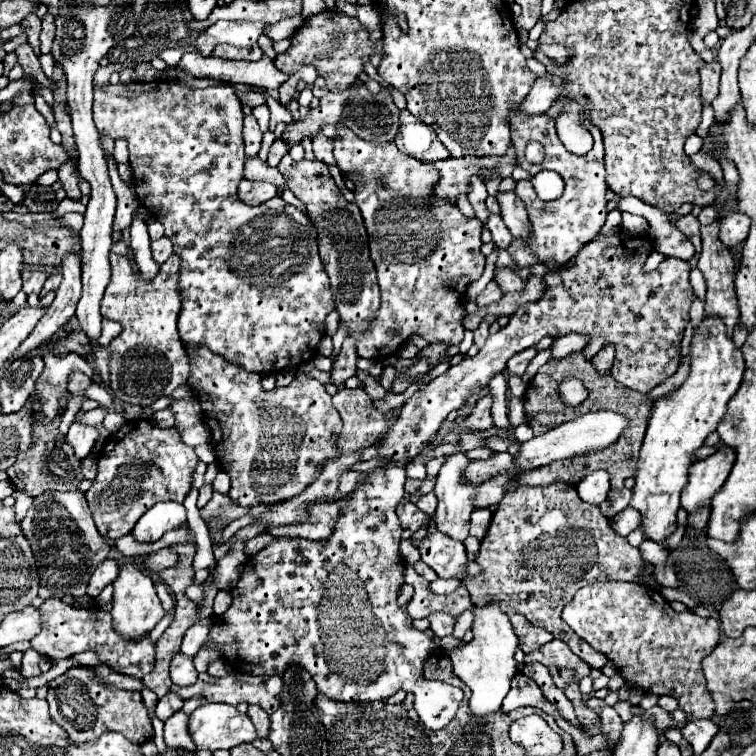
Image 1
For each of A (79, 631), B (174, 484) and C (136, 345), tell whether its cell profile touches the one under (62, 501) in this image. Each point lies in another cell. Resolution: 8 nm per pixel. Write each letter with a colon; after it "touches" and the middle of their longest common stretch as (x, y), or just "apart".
A: touches (53, 597)
B: touches (92, 517)
C: apart

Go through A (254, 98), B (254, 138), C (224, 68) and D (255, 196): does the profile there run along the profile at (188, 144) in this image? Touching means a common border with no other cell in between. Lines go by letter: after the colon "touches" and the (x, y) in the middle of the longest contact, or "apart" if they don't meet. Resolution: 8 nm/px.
A: touches (239, 96)
B: touches (242, 137)
C: touches (230, 83)
D: touches (247, 203)

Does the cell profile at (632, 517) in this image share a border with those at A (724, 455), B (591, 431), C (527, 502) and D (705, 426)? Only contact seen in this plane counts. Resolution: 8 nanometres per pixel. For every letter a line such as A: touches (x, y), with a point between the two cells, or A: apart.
A: apart
B: apart
C: touches (615, 531)
D: touches (637, 512)

